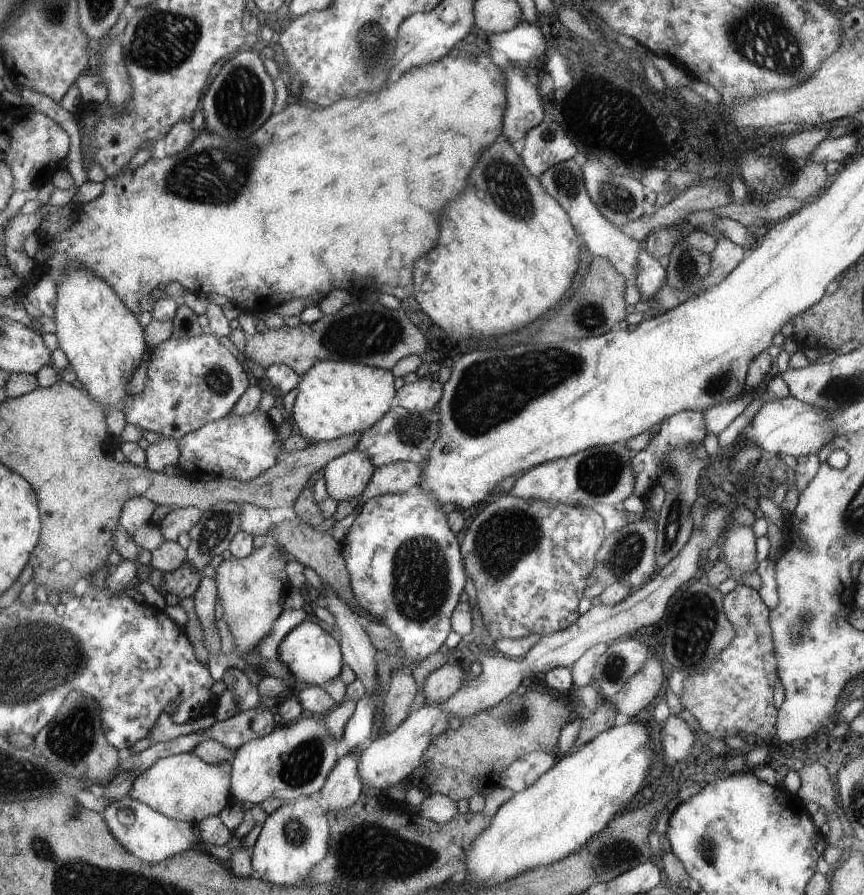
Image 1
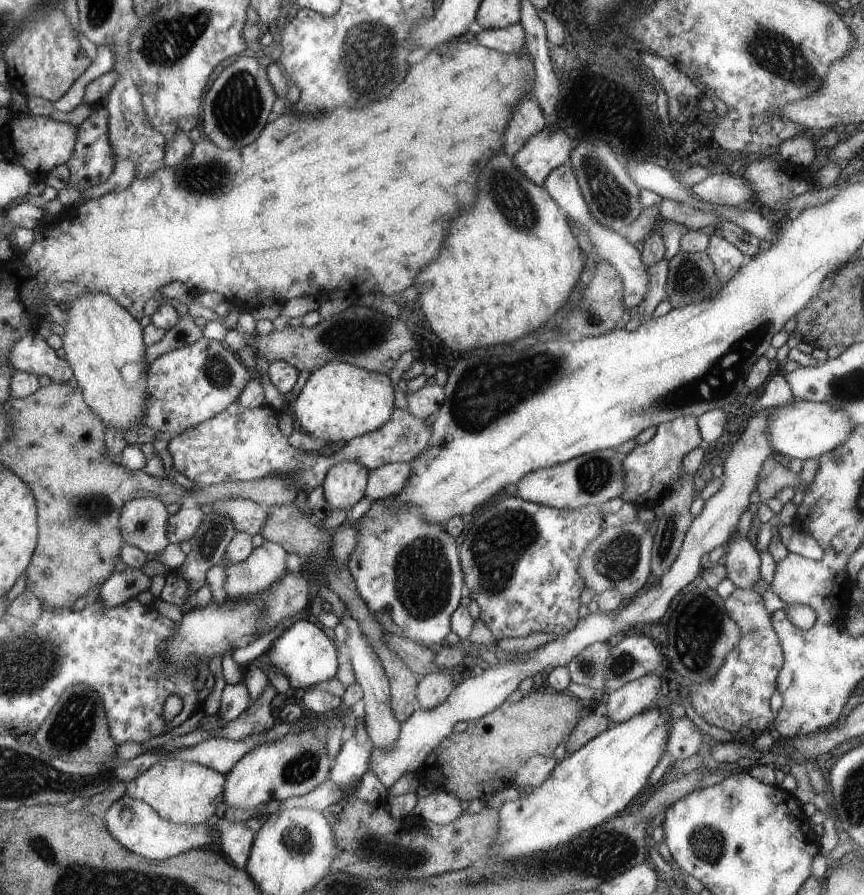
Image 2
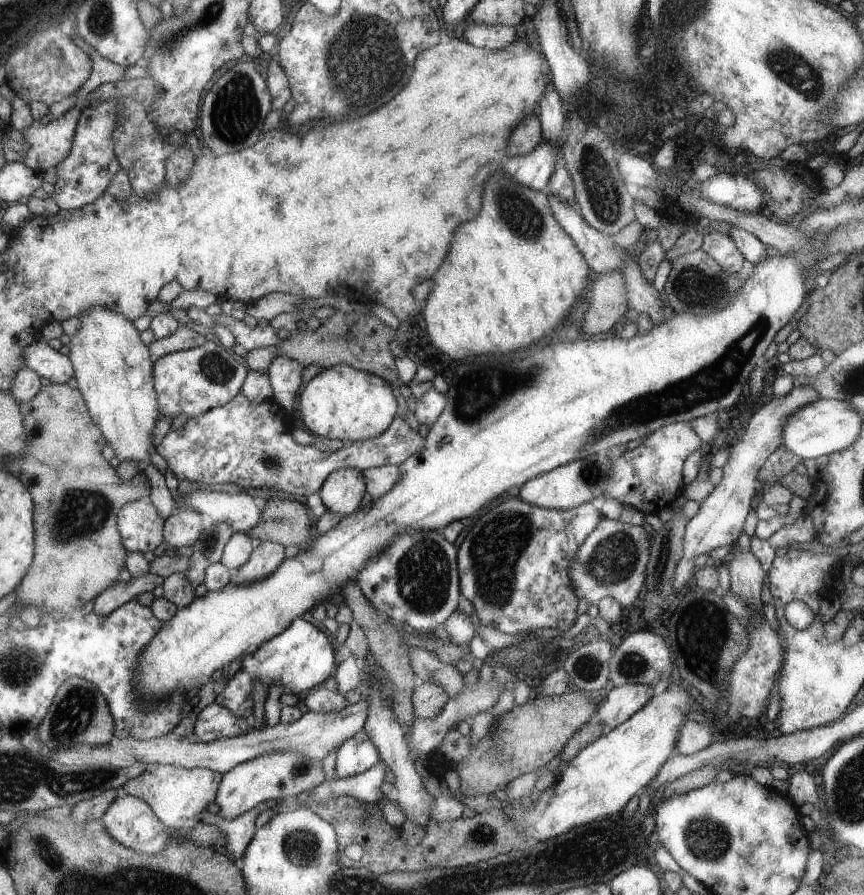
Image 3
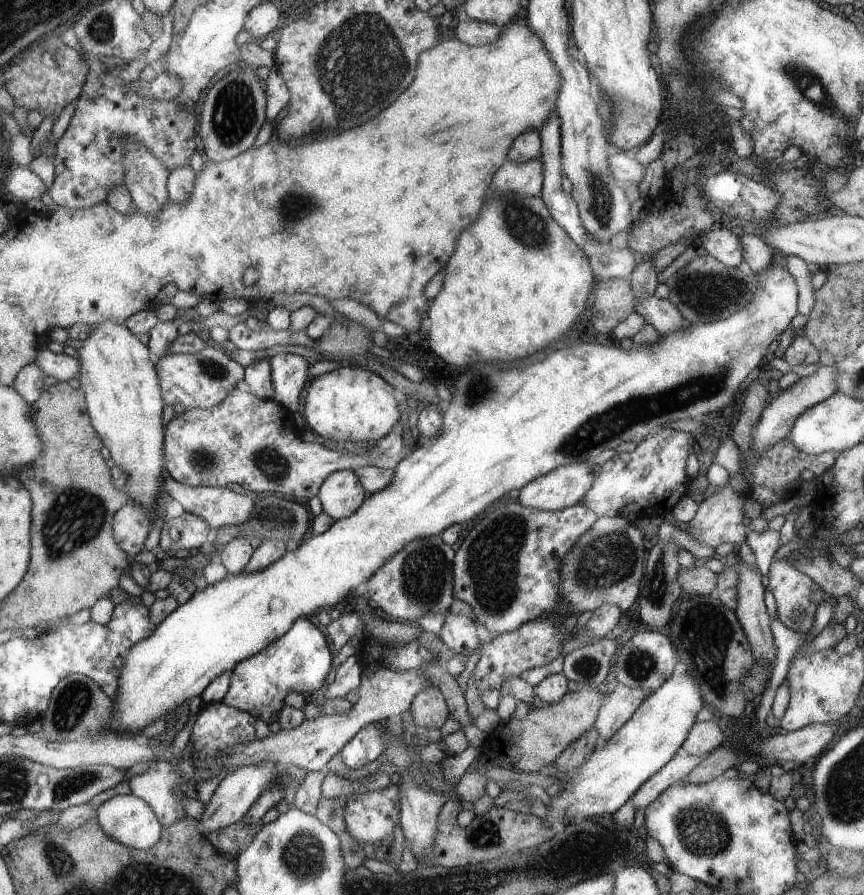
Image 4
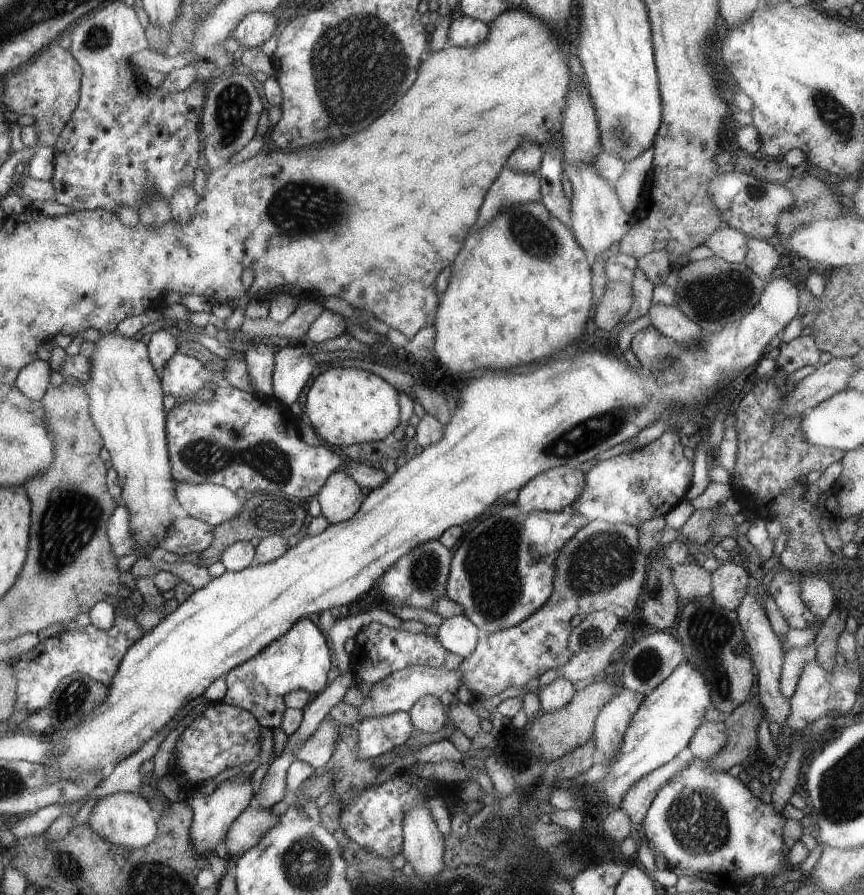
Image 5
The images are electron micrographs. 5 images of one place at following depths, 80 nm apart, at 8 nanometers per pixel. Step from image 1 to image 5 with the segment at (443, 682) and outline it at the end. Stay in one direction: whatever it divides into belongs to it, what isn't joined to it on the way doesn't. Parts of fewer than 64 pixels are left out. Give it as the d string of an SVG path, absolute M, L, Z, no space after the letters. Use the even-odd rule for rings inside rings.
M422 697L412 709L409 710L412 716L413 727L420 732L438 732L446 724L446 714L442 710L440 700L436 697Z

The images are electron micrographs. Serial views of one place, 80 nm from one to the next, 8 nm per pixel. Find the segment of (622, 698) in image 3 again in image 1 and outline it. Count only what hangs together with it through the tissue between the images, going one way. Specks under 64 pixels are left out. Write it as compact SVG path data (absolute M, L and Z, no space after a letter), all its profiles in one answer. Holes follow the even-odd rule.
M651 652L643 668L610 698L610 702L618 713L636 716L650 703L656 703L656 696L666 687L664 682L664 668L660 660L656 660L656 654Z

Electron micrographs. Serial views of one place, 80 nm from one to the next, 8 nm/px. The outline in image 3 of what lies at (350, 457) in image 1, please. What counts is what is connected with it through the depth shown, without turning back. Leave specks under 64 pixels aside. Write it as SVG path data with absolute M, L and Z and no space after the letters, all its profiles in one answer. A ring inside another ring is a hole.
M341 468L329 474L319 493L326 510L341 517L351 515L366 494L364 475L353 468Z

